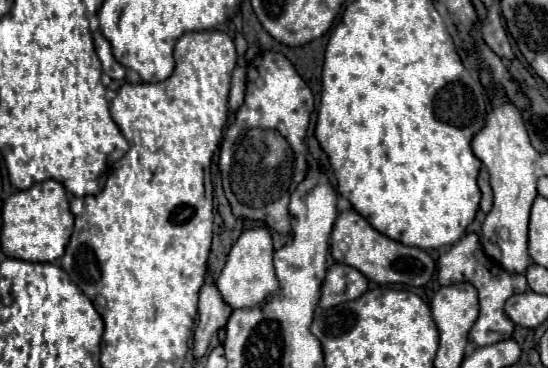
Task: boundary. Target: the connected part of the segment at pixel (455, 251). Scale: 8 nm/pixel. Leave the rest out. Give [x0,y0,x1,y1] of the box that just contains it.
[438,232,528,346]

